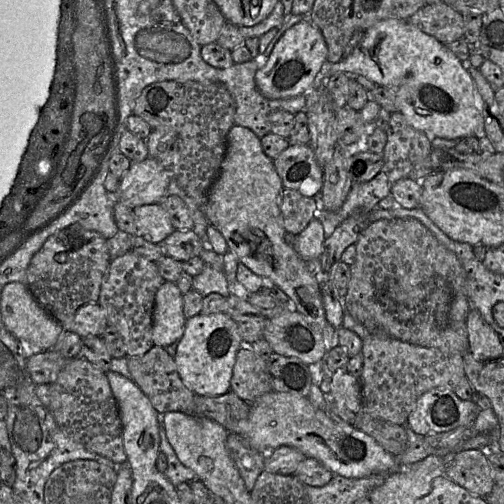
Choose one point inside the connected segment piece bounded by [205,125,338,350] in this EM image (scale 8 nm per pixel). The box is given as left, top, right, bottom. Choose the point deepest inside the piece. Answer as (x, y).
(244, 203)

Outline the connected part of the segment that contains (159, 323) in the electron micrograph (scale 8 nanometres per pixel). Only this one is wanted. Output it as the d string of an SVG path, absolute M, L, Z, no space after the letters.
M164 282L158 289L153 312L154 346L167 347L179 342L186 329L183 294L173 282Z

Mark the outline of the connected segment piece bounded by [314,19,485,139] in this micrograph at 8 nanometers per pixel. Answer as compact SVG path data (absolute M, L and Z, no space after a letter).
M386 19L365 30L360 43L347 58L338 63L324 63L314 85L323 86L322 77L338 72L365 76L390 90L399 111L417 130L446 139L485 136L482 100L469 72L444 44L408 20Z

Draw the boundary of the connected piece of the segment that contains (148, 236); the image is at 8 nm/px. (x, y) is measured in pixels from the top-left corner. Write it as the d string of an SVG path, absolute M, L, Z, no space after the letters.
M162 204L142 205L133 210L138 236L145 240L160 244L175 231L169 214Z

